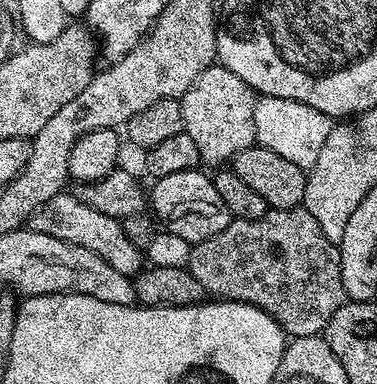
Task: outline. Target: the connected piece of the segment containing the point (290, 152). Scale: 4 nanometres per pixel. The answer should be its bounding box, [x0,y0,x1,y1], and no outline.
[254,97,333,172]

